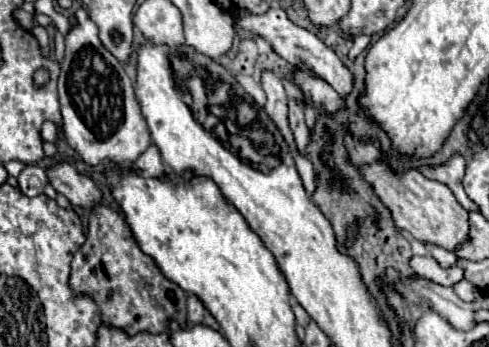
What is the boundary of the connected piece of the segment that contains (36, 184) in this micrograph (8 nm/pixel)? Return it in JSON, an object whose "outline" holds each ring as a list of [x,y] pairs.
{"outline":[[[27,164],[21,174],[17,176],[17,182],[19,182],[19,190],[25,194],[25,196],[37,196],[43,192],[45,184],[47,184],[47,178],[45,178],[45,170],[41,164]]]}

